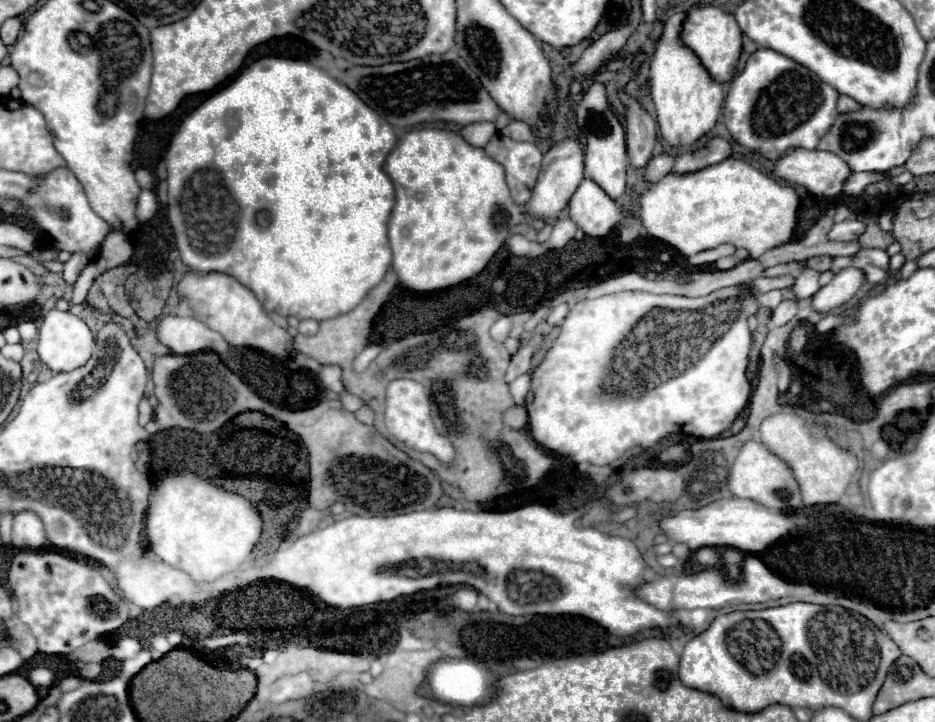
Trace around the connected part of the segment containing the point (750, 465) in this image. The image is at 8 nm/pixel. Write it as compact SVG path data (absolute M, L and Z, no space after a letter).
M746 442L736 456L732 468L730 468L730 478L728 478L728 488L736 498L748 498L754 502L760 502L768 508L776 510L788 510L788 508L800 508L800 490L798 484L790 472L790 468L776 458L764 444L760 442Z

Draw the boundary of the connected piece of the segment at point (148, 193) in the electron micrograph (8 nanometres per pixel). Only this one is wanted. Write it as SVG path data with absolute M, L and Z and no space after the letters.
M142 190L140 198L138 198L138 206L136 206L136 216L140 222L148 222L156 214L158 200L154 196L156 194L152 190Z

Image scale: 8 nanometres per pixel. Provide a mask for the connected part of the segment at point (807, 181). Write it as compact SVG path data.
M792 150L774 166L776 176L790 184L800 184L816 196L834 198L842 192L852 168L832 152Z

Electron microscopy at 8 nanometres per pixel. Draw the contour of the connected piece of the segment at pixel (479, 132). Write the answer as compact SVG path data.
M472 122L468 126L462 126L458 134L470 144L470 146L480 146L484 148L488 140L496 134L496 124L494 122Z

